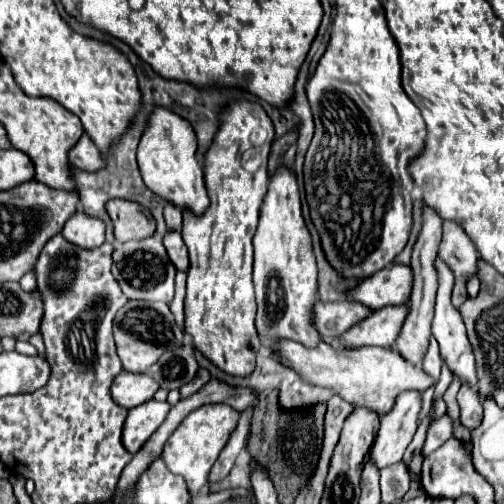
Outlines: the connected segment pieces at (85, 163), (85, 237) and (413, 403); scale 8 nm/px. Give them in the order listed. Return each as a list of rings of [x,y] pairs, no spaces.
[[[84,132],[80,136],[80,140],[76,142],[76,146],[68,152],[70,162],[80,168],[80,170],[98,170],[102,168],[102,160],[100,160],[100,150],[96,148],[96,144],[90,140],[90,136]]]
[[[76,212],[64,226],[62,236],[76,246],[96,248],[106,240],[106,224],[86,212]]]
[[[406,390],[396,398],[394,408],[382,416],[380,430],[372,444],[370,456],[378,468],[402,460],[404,450],[412,442],[422,412],[422,392]]]

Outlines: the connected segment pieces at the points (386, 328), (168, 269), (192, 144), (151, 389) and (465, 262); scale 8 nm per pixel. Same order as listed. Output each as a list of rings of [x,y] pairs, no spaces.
[[[408,302],[374,310],[368,318],[354,324],[342,336],[342,340],[346,342],[346,346],[352,346],[352,348],[358,348],[358,346],[390,348],[400,334],[400,328],[408,316],[408,310],[410,310]]]
[[[150,236],[148,240],[132,240],[126,244],[118,244],[114,250],[114,266],[112,266],[112,274],[118,280],[122,292],[126,298],[130,300],[148,300],[148,302],[166,302],[170,304],[170,300],[174,298],[174,274],[176,268],[170,262],[166,248],[162,244],[160,238]]]
[[[156,106],[148,118],[148,124],[142,132],[142,138],[136,150],[142,178],[154,194],[162,196],[164,200],[176,206],[186,206],[194,214],[202,214],[210,202],[206,196],[202,164],[196,158],[196,152],[198,152],[198,140],[192,126],[170,108]]]
[[[122,370],[116,376],[110,388],[114,402],[128,410],[152,400],[156,390],[158,390],[158,384],[148,374],[132,374],[126,370]]]
[[[452,220],[444,222],[444,234],[438,248],[438,256],[454,268],[456,286],[452,292],[452,304],[460,308],[464,304],[466,296],[466,276],[476,274],[476,262],[478,262],[478,250],[474,244],[470,244],[470,238],[466,232],[462,232],[462,226],[454,224]]]

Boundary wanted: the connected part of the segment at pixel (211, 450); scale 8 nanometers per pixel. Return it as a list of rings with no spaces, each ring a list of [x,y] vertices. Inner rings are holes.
[[[206,404],[206,406],[190,412],[186,416],[186,420],[182,420],[182,424],[166,440],[164,450],[162,450],[162,458],[166,460],[166,466],[170,468],[170,472],[186,478],[186,484],[192,494],[200,492],[202,486],[206,484],[206,476],[208,476],[210,468],[214,466],[214,462],[218,460],[226,442],[230,440],[234,428],[238,426],[238,420],[240,420],[240,412],[236,412],[232,406]]]

